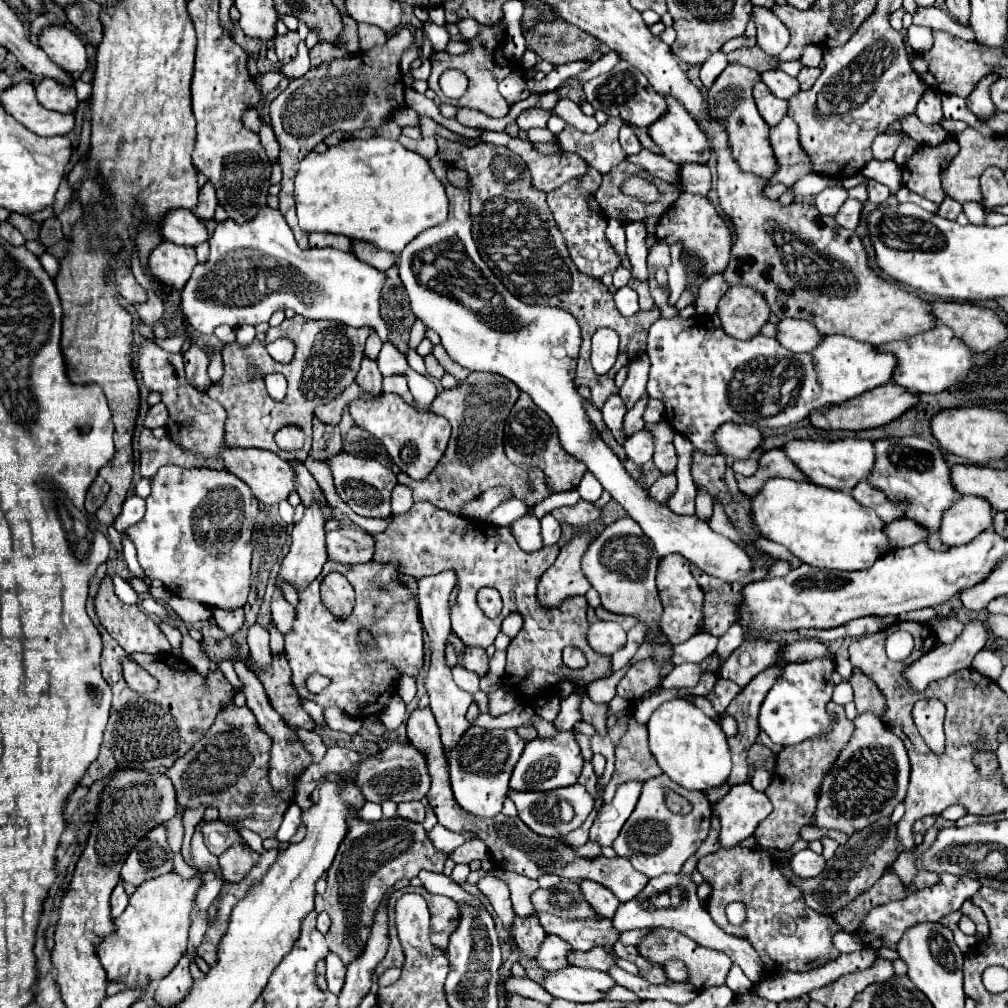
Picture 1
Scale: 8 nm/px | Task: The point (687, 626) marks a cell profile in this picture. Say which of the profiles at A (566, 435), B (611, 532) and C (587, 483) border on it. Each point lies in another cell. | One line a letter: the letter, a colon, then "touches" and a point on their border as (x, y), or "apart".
A: touches (676, 553)
B: touches (658, 592)
C: apart

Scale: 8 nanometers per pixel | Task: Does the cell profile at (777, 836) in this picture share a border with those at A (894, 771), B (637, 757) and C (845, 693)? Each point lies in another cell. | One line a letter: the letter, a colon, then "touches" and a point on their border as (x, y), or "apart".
A: touches (828, 770)
B: apart
C: touches (837, 702)

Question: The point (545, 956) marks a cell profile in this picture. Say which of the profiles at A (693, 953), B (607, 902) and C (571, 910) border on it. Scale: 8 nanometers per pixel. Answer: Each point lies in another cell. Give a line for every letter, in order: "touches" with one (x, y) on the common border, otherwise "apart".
A: apart
B: apart
C: apart

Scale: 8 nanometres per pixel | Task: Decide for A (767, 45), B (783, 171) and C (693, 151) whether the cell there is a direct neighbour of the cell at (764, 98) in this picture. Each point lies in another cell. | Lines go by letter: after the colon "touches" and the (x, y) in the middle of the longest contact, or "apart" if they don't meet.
A: apart
B: touches (779, 121)
C: apart

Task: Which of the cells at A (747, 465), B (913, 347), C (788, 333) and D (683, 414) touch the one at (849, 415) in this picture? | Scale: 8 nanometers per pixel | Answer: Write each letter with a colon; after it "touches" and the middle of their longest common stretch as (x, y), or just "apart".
A: apart
B: touches (903, 388)
C: apart
D: touches (847, 399)

